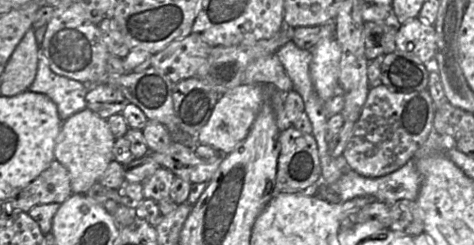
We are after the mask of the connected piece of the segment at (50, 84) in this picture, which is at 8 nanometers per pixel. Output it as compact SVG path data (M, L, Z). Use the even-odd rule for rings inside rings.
M46 26L35 29L36 42L39 45L36 77L28 91L48 96L57 106L61 121L86 108L85 96L88 86L78 81L55 74L48 60L41 52Z

